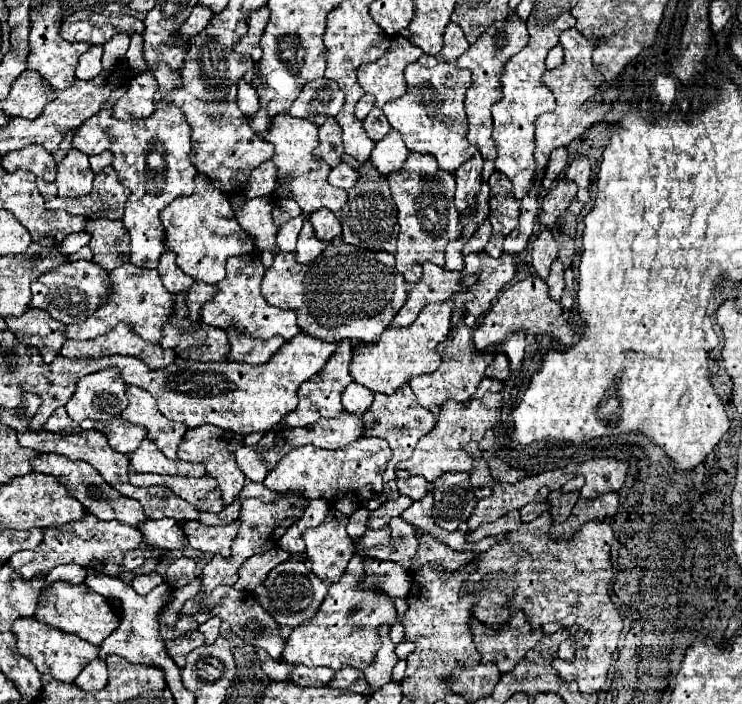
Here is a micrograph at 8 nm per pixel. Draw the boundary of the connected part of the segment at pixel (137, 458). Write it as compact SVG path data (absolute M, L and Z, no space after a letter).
M148 438L144 439L140 444L140 447L130 455L130 463L132 467L138 471L138 473L158 473L158 475L180 475L180 477L202 477L202 473L206 471L200 471L198 467L194 467L192 463L186 463L186 461L180 461L180 459L166 459L156 447L154 443Z

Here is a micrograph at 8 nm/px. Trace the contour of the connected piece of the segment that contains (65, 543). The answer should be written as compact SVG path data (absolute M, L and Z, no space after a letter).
M86 513L86 517L80 521L70 521L60 527L46 527L44 541L32 551L14 553L10 557L10 565L26 579L32 579L36 573L48 573L56 565L64 565L64 563L76 563L82 567L94 567L102 573L118 575L118 565L122 563L126 549L142 549L142 545L146 543L142 541L138 529L124 525L120 521L98 521L94 515Z

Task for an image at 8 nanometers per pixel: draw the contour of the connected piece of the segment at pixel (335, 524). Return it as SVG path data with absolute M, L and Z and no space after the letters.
M332 507L318 527L302 533L306 543L306 559L312 565L312 573L328 585L340 581L348 561L354 557L346 523L348 515Z

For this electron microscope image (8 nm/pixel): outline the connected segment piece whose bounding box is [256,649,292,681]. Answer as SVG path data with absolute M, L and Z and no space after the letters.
M256 649L260 661L262 661L262 671L272 679L272 681L284 681L292 669L290 663L282 661L282 659L274 659L270 657L264 649Z

